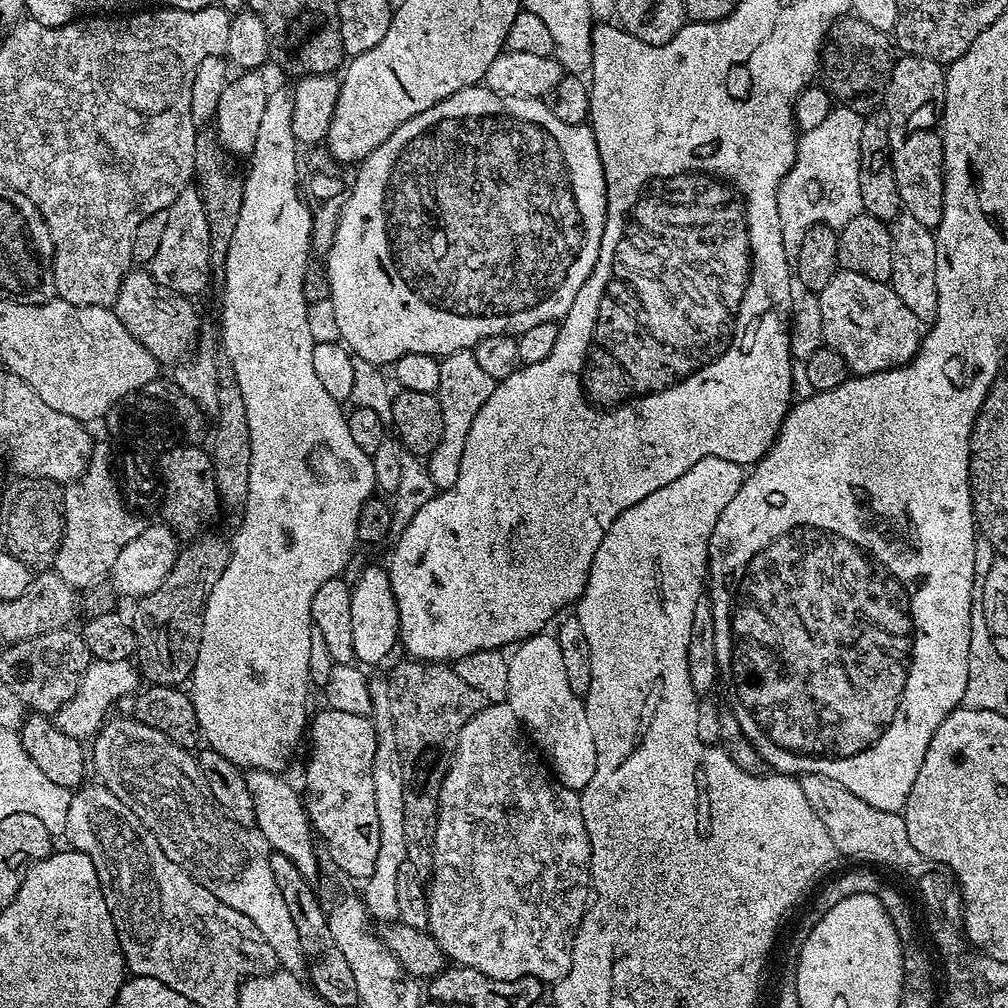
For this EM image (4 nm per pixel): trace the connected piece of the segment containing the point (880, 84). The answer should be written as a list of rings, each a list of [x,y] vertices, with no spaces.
[[[845,18],[833,27],[822,49],[822,81],[827,95],[837,105],[849,108],[861,114],[871,114],[885,103],[890,78],[894,74],[894,66],[898,59],[897,49],[891,35],[882,30],[874,30],[874,26],[866,26],[866,22],[855,18]]]

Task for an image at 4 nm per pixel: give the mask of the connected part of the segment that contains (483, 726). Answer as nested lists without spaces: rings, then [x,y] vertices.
[[[489,703],[466,726],[462,728],[451,753],[452,765],[444,776],[438,791],[438,815],[434,821],[434,871],[432,885],[427,885],[428,926],[436,941],[444,949],[445,955],[457,965],[473,968],[490,978],[513,980],[533,976],[545,982],[561,980],[572,965],[572,947],[576,932],[590,903],[592,886],[592,847],[588,833],[590,826],[582,816],[580,793],[562,786],[552,774],[551,767],[542,759],[524,731],[524,725],[505,703]]]

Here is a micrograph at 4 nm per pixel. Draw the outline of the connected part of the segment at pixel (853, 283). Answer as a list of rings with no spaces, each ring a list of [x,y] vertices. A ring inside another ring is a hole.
[[[838,270],[818,294],[822,306],[822,334],[827,347],[846,358],[849,373],[869,376],[910,364],[920,350],[922,321],[898,298],[891,283],[874,282]]]

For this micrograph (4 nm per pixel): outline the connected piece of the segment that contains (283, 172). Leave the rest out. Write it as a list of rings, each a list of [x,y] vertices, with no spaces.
[[[273,91],[268,97],[266,114],[263,115],[261,126],[258,130],[258,139],[255,142],[255,148],[252,151],[248,164],[248,176],[243,177],[244,193],[242,194],[242,210],[238,214],[238,222],[234,226],[232,235],[226,241],[228,253],[224,256],[224,309],[220,312],[220,324],[218,323],[218,336],[222,341],[222,352],[228,355],[227,363],[232,369],[232,373],[236,376],[238,382],[238,390],[242,390],[242,402],[246,402],[246,422],[250,426],[250,482],[248,483],[248,497],[242,509],[244,517],[240,520],[240,529],[236,532],[236,537],[231,537],[230,547],[232,549],[232,557],[226,566],[226,570],[222,570],[222,574],[217,576],[212,582],[212,587],[208,589],[208,599],[204,601],[204,625],[202,626],[202,646],[198,646],[198,662],[192,671],[192,678],[190,681],[190,695],[194,702],[194,710],[198,714],[198,722],[200,723],[200,731],[203,739],[206,741],[207,747],[213,748],[218,754],[222,754],[222,758],[230,758],[234,763],[239,764],[245,770],[253,768],[264,768],[267,772],[274,772],[277,774],[283,773],[284,767],[288,764],[288,759],[296,752],[296,747],[300,744],[300,739],[305,739],[306,729],[310,724],[310,712],[308,714],[308,688],[312,684],[310,678],[310,646],[314,643],[314,625],[312,622],[312,603],[314,602],[314,594],[318,594],[318,586],[322,586],[322,582],[330,582],[337,579],[341,575],[340,572],[348,564],[348,559],[352,556],[352,547],[357,547],[358,541],[356,538],[356,531],[358,530],[358,514],[362,510],[362,506],[366,501],[373,499],[374,493],[377,491],[376,475],[374,474],[374,466],[372,465],[372,457],[366,454],[366,450],[361,450],[358,442],[354,442],[353,435],[350,434],[350,426],[348,425],[348,417],[341,401],[330,398],[330,394],[326,392],[325,387],[322,386],[322,381],[318,379],[318,373],[314,371],[314,346],[316,341],[313,340],[310,334],[310,322],[308,321],[308,306],[309,302],[304,293],[304,277],[310,271],[308,265],[308,252],[310,253],[310,245],[312,242],[312,209],[306,203],[303,195],[301,185],[298,183],[298,160],[296,164],[296,151],[298,145],[294,138],[294,126],[292,125],[292,97],[287,91],[276,92]]]

